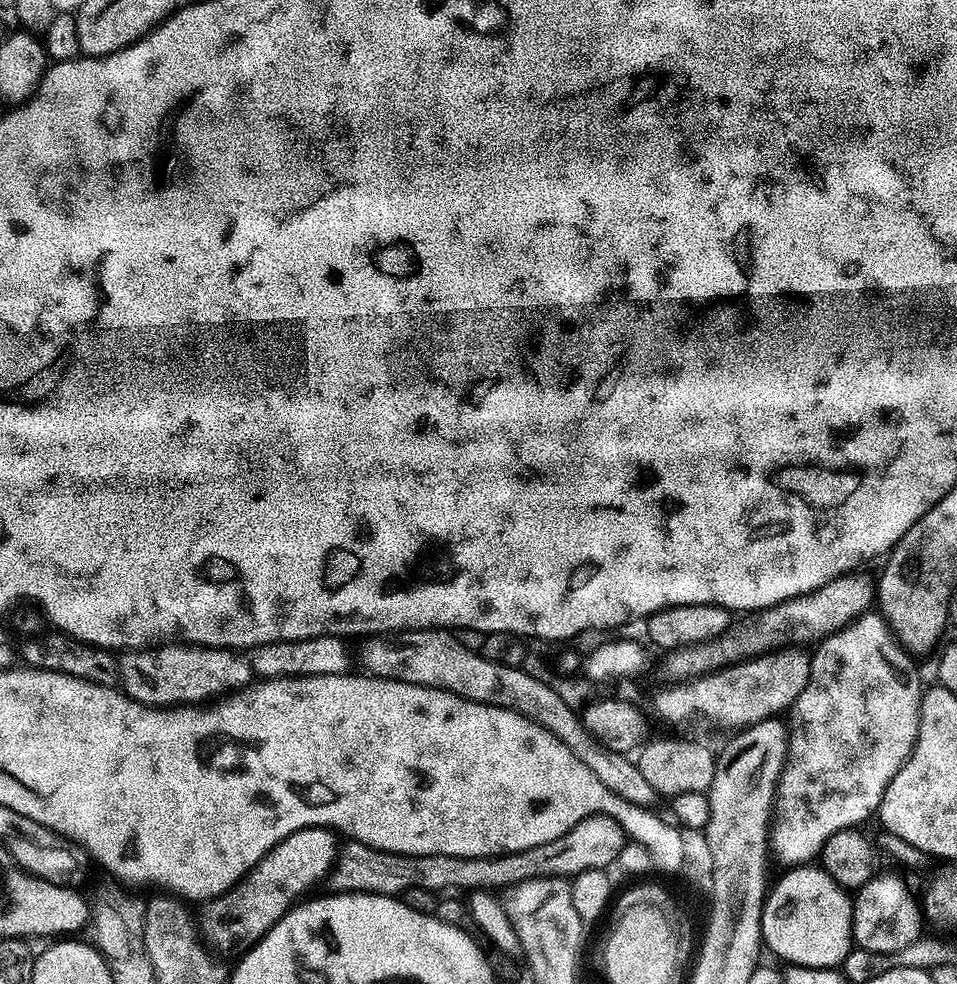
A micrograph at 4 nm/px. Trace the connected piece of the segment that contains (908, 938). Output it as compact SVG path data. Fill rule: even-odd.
M876 874L862 887L855 889L850 936L855 947L857 944L871 954L900 952L917 939L916 904L908 897L908 888L898 877Z

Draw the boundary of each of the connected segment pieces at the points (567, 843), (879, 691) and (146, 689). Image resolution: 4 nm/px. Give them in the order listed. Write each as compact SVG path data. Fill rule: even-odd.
M597 814L588 816L582 822L578 822L562 838L552 840L549 844L534 846L530 850L511 852L505 856L451 856L450 854L402 854L401 852L383 852L377 848L371 848L368 844L348 842L348 845L339 849L336 864L332 867L330 881L331 891L337 892L373 892L376 896L399 897L407 888L425 888L437 894L444 894L447 888L468 888L471 893L483 890L507 890L513 884L521 884L534 878L546 878L558 876L561 878L574 878L580 872L594 870L595 868L607 869L615 865L618 854L626 842L622 826L613 816Z
M869 610L860 615L831 636L825 636L814 649L810 682L806 682L806 690L802 690L790 709L788 763L776 787L770 829L771 851L784 866L807 865L835 832L860 826L871 816L873 819L886 786L890 786L894 774L898 774L916 745L920 721L920 672L909 649L900 643L879 611Z
M174 642L169 646L157 647L155 651L132 650L127 656L123 691L140 704L153 708L196 706L213 698L239 693L253 683L251 680L252 676L254 677L254 669L251 659L231 648L201 648Z

